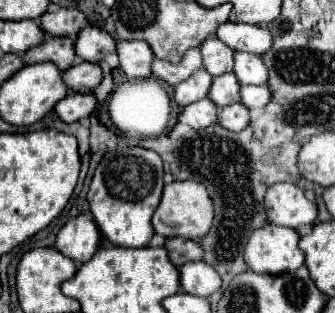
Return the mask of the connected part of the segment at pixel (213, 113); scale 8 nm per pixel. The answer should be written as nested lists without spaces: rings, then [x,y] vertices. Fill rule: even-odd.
[[[209,98],[187,104],[177,116],[177,120],[181,124],[187,124],[187,126],[191,126],[195,130],[215,124],[215,118],[217,118],[217,106]]]

